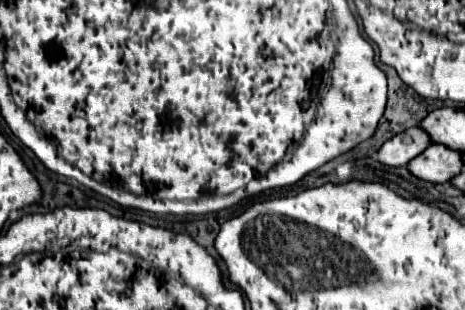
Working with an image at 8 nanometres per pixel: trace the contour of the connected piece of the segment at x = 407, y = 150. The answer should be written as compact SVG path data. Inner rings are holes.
M419 126L407 128L381 146L377 160L387 166L407 166L417 154L421 154L429 146L431 138Z

